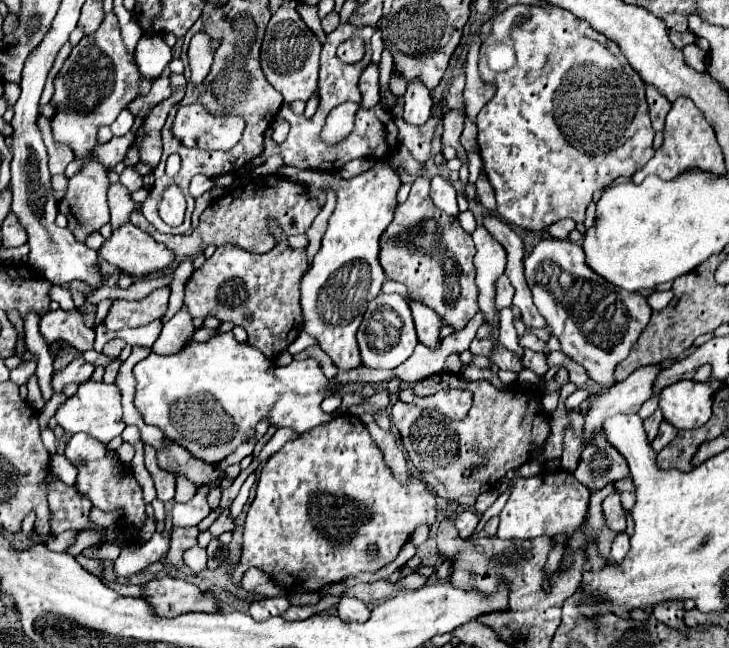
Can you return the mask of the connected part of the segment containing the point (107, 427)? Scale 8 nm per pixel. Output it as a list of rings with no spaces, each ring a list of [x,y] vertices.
[[[82,382],[78,392],[68,398],[56,412],[56,422],[68,430],[68,432],[86,432],[88,436],[108,444],[114,436],[120,436],[124,430],[124,422],[122,422],[122,404],[120,404],[120,390],[115,383],[107,384],[105,382]]]

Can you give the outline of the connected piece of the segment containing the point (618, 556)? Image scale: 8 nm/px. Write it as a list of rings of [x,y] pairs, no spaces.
[[[618,532],[618,534],[616,534],[616,538],[612,540],[610,560],[614,560],[614,562],[620,562],[620,560],[626,556],[628,548],[630,548],[630,536],[628,536],[626,532]]]

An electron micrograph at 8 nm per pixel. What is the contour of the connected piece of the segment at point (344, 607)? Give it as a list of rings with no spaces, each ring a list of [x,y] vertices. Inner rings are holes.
[[[344,596],[340,602],[338,602],[338,616],[344,620],[344,622],[366,622],[370,618],[370,608],[358,600],[358,598],[350,598],[350,596]]]

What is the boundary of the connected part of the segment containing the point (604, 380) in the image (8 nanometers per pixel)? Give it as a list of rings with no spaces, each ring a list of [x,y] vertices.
[[[548,238],[538,242],[524,260],[524,270],[534,304],[548,322],[552,334],[560,340],[562,352],[578,362],[602,390],[616,384],[614,370],[618,362],[630,354],[630,348],[652,316],[646,296],[620,290],[600,278],[586,266],[582,246],[570,240]]]

